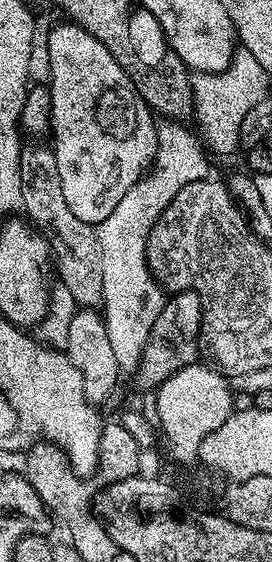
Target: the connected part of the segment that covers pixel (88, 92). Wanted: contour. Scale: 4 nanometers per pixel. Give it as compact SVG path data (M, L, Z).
M74 23L66 24L55 26L50 31L49 38L47 38L49 47L49 80L47 86L51 97L49 127L51 138L53 137L51 148L57 160L57 170L59 171L59 179L63 183L63 191L68 195L69 203L73 206L73 210L79 213L85 221L100 223L103 219L107 219L107 215L111 215L111 211L115 211L115 206L123 199L123 195L154 164L154 157L159 150L159 136L157 137L157 125L153 122L153 119L155 119L153 109L140 97L139 91L135 89L135 85L131 83L131 79L127 77L127 73L119 67L119 64L115 63L115 58L111 55L111 52L107 51L103 43L99 39L95 39L94 35L89 34L87 30Z

